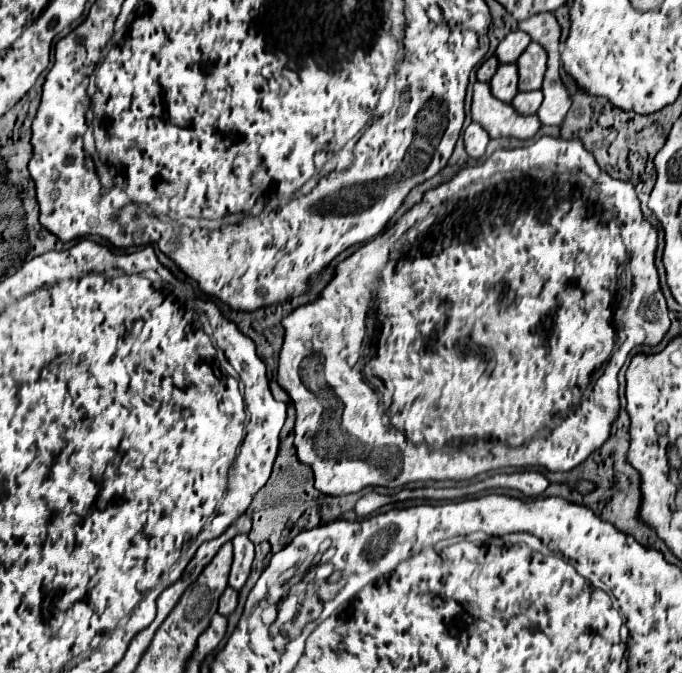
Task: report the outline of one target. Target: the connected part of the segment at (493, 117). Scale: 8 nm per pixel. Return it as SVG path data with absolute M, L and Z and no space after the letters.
M484 82L474 84L470 112L472 112L472 120L478 122L490 134L490 138L514 136L520 140L528 140L540 128L536 114L534 116L518 114L510 104L494 98L490 94L490 86Z

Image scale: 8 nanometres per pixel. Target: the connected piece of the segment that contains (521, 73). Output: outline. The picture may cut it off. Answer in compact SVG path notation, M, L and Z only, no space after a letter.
M532 42L532 46L528 46L524 54L520 54L516 66L518 66L518 90L520 92L540 90L546 72L546 52L542 46L538 46L538 42Z

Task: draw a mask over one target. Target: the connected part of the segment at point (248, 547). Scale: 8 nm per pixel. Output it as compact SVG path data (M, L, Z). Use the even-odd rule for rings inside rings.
M238 534L232 542L234 542L234 562L232 562L228 584L234 590L240 590L250 574L250 568L252 568L254 544L250 542L250 538L246 534Z

